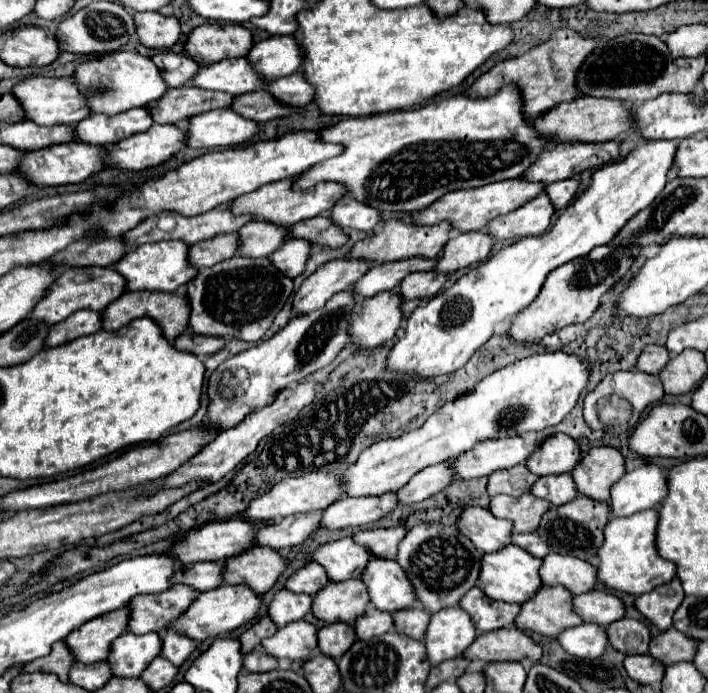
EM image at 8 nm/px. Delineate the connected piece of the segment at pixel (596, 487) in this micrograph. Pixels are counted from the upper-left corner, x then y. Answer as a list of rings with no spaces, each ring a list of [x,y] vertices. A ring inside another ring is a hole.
[[[597,446],[581,454],[571,476],[577,490],[593,500],[609,500],[609,488],[625,474],[625,460],[619,450]]]

